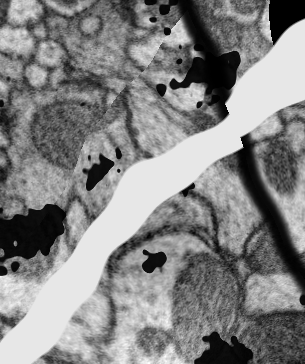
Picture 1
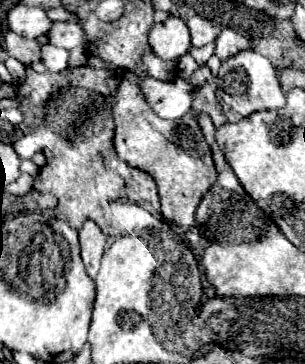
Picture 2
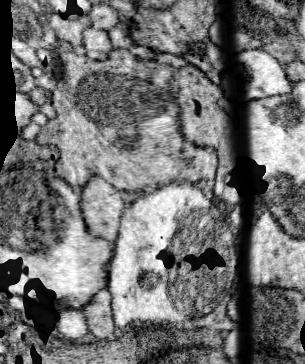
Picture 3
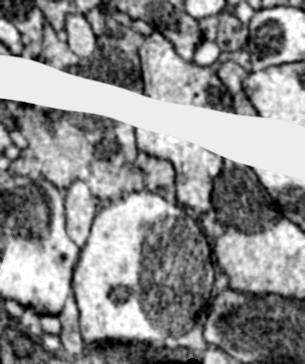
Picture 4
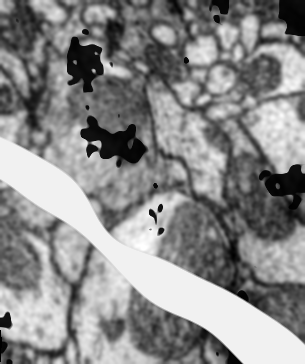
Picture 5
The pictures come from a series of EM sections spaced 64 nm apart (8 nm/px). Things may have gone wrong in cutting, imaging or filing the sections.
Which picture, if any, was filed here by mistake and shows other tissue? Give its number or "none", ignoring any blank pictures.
none

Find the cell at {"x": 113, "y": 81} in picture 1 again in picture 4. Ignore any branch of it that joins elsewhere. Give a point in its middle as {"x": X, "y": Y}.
{"x": 208, "y": 53}

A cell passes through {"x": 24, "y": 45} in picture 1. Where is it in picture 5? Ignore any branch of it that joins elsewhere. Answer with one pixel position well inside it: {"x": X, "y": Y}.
{"x": 42, "y": 5}

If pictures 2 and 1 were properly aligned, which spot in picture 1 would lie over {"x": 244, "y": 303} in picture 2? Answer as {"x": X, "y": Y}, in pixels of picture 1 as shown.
{"x": 266, "y": 318}

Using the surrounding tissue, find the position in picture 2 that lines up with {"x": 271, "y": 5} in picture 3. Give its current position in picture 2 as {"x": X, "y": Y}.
{"x": 266, "y": 5}

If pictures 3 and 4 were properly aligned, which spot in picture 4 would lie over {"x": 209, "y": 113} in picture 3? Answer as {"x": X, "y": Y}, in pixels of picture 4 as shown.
{"x": 169, "y": 90}

